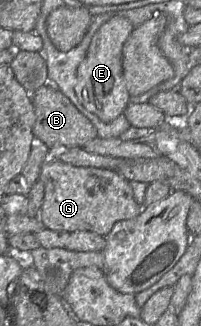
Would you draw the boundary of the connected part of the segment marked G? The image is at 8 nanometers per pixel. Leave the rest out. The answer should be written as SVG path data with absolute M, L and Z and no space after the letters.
M48 159L41 167L39 180L44 186L44 198L37 217L44 228L53 231L90 231L105 237L116 222L135 217L143 208L136 203L128 180L115 170L76 167L59 160Z

